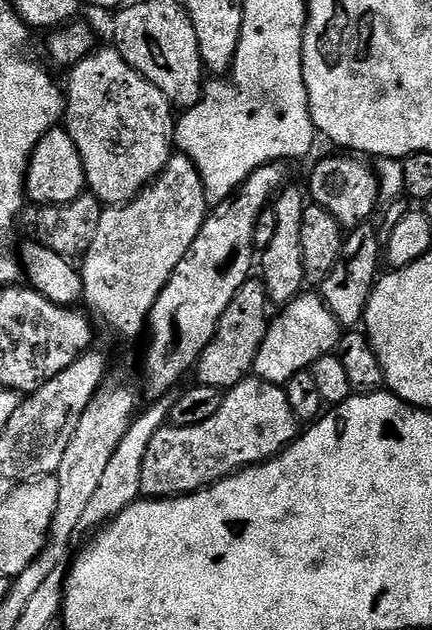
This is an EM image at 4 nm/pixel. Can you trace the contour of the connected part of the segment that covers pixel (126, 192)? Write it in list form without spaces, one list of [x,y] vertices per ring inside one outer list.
[[[114,47],[101,48],[70,69],[65,127],[81,154],[90,195],[114,206],[127,204],[165,170],[173,155],[177,116],[165,94],[137,74]]]

